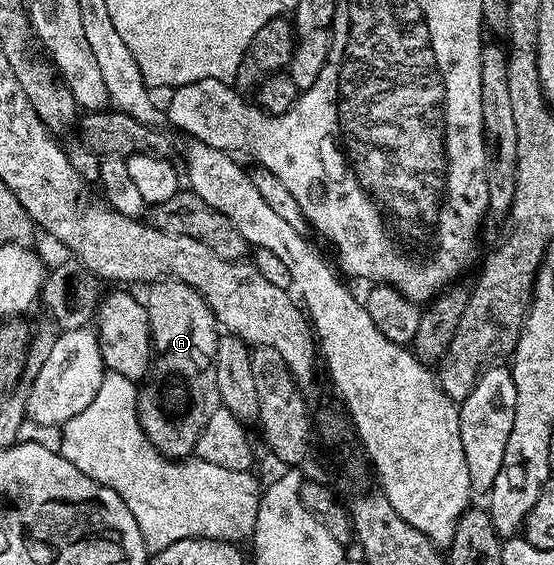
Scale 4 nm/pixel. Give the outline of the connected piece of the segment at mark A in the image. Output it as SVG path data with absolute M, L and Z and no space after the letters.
M163 278L148 288L143 295L145 312L149 318L149 335L153 338L152 366L137 392L137 416L145 435L168 459L184 461L197 450L197 442L211 421L211 413L222 406L216 385L216 349L219 324L207 301L191 285L178 279Z

